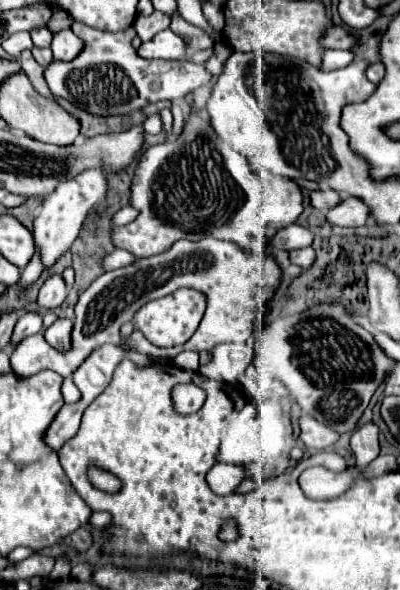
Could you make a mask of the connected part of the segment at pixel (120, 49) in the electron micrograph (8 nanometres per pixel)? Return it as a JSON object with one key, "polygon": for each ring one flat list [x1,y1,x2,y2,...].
{"polygon":[[73,22,73,32,83,40,83,50,75,56,75,60,53,60,45,68,43,76,55,96,67,98,71,104,77,104,79,108,85,108,97,116,129,114,145,108,151,102,177,100,201,86,213,84,205,82,205,78,211,74,201,64,193,64,189,60,141,58,131,46,131,40,135,38,133,26,121,32,103,32,81,22]]}

